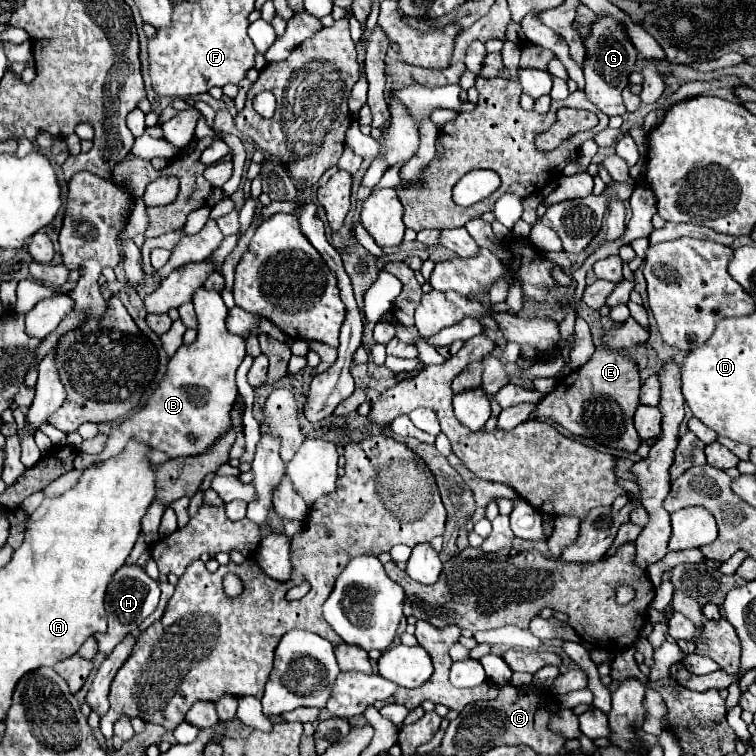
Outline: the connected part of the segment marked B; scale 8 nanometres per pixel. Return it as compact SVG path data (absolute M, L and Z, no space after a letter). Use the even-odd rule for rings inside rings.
M198 288L192 296L192 304L198 316L198 336L192 344L182 344L176 354L168 362L168 370L164 380L158 384L156 392L148 398L146 406L132 414L130 418L124 418L120 426L116 426L106 442L106 448L102 450L104 458L110 458L112 454L118 454L130 438L136 438L140 442L150 444L156 450L162 450L170 454L170 458L178 456L192 456L192 454L202 454L218 436L222 436L230 428L230 410L234 406L234 400L238 396L236 388L236 370L240 362L244 360L246 346L240 336L234 336L226 330L226 316L228 308L216 290L204 290Z

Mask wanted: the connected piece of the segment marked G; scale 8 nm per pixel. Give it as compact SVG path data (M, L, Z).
M602 14L594 20L594 26L590 26L590 38L584 38L586 48L586 60L584 60L584 78L586 78L586 96L592 104L596 104L604 114L608 116L622 116L624 104L622 104L622 90L628 86L628 74L636 68L638 50L630 42L628 30L624 24L620 24L612 14Z

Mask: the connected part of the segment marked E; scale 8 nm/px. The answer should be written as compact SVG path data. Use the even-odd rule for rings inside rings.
M600 348L582 368L564 376L564 382L560 378L556 390L546 394L536 404L536 410L528 418L534 420L538 416L554 416L554 420L560 422L560 426L572 434L594 438L604 446L634 452L640 446L640 438L638 432L634 430L632 420L638 404L640 404L640 378L636 362L622 352Z

